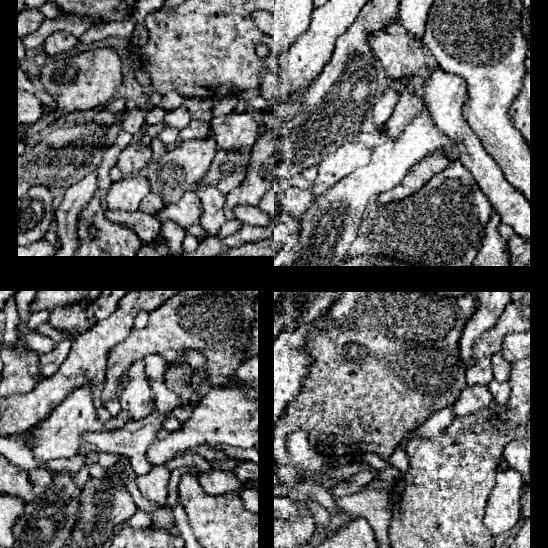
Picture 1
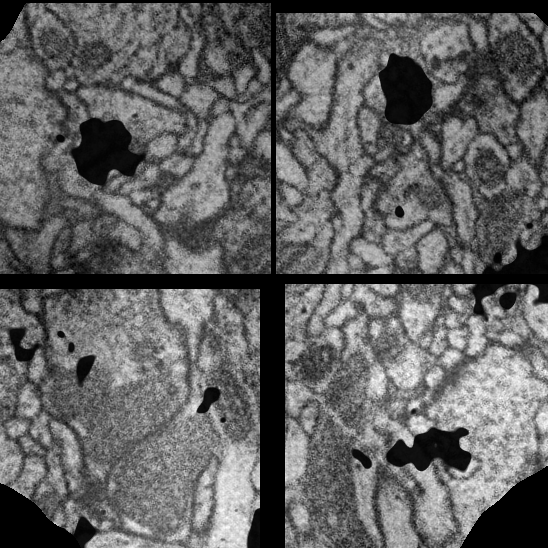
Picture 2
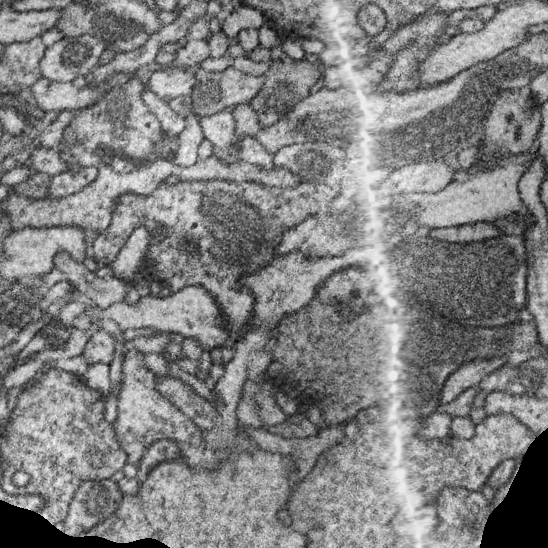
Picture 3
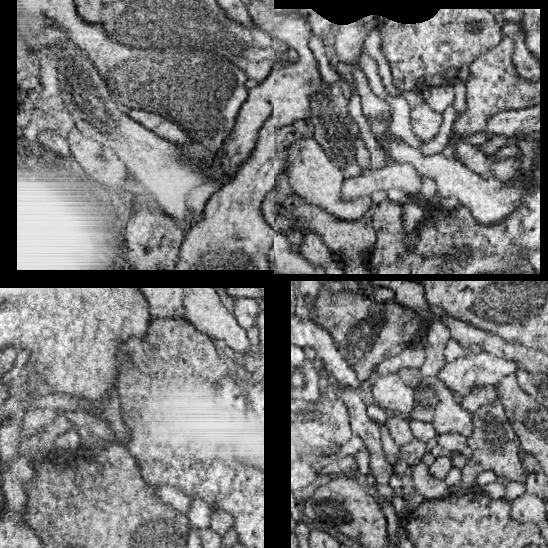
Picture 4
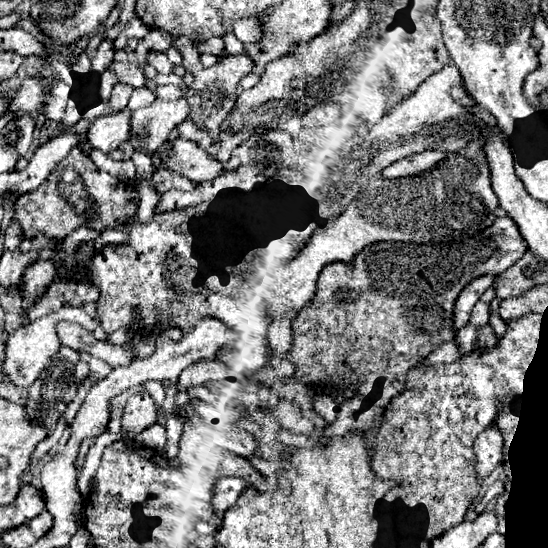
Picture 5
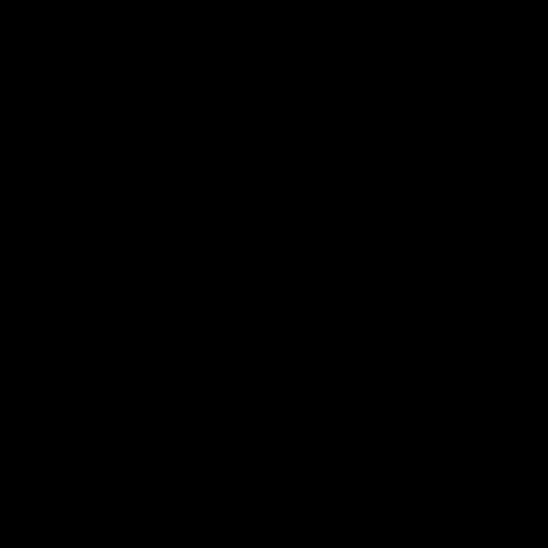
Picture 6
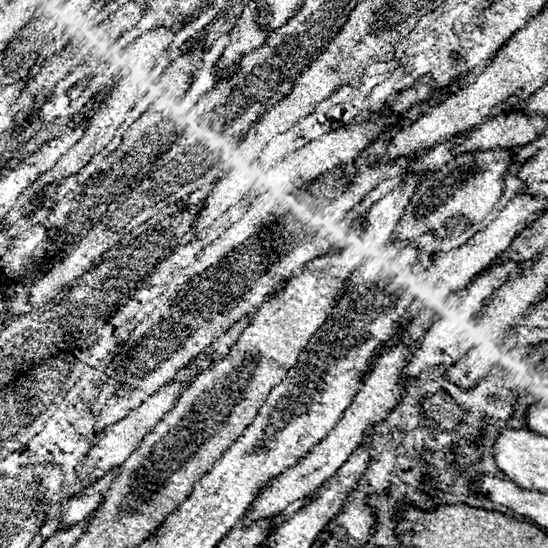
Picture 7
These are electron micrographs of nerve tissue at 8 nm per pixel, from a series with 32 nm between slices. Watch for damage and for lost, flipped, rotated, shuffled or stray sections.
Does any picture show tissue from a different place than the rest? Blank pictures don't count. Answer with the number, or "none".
7

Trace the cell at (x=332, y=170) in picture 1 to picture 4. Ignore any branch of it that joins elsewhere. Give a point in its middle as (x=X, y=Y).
(x=100, y=163)

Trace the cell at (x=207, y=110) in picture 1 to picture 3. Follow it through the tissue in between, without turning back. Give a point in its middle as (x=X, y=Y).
(x=266, y=37)

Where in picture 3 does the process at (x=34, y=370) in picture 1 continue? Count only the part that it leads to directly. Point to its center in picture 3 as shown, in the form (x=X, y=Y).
(x=35, y=187)

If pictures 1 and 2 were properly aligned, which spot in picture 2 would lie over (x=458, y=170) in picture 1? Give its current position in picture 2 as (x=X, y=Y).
(x=181, y=535)

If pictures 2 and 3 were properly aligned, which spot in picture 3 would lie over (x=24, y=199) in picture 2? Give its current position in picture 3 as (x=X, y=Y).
(x=254, y=479)

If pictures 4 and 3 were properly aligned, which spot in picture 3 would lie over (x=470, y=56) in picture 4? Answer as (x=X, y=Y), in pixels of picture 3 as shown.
(x=107, y=430)

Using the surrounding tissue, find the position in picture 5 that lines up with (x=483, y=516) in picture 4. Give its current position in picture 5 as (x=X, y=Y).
(x=208, y=19)

